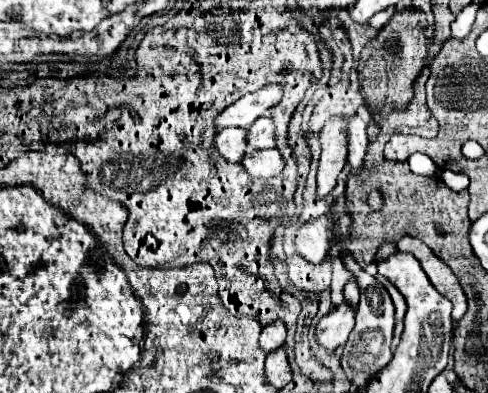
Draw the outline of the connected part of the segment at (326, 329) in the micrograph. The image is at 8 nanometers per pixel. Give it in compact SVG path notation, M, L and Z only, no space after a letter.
M347 303L327 313L315 329L315 337L325 351L335 351L347 343L347 337L355 325L355 311Z

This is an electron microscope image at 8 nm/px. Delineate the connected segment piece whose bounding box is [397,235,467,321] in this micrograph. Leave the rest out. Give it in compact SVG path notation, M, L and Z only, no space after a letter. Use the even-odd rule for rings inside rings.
M405 235L401 241L397 241L397 249L409 251L419 259L419 263L423 265L423 271L427 273L433 287L453 303L453 319L459 321L467 313L467 297L455 277L455 273L419 239Z

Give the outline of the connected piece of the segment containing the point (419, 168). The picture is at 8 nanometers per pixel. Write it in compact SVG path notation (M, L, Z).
M413 153L407 160L411 171L415 174L432 177L438 170L433 160L423 153Z

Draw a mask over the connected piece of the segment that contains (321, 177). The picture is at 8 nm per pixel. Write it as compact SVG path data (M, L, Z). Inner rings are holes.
M345 119L327 121L319 133L321 157L317 167L317 197L327 197L335 183L337 175L347 163L347 143L345 143Z

